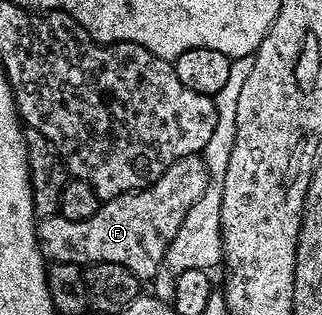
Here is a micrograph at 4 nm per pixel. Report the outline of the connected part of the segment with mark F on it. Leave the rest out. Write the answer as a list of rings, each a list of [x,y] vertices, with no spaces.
[[[201,155],[185,156],[172,162],[151,184],[105,201],[88,218],[69,220],[44,216],[37,221],[38,248],[47,261],[55,264],[119,264],[139,278],[158,275],[166,247],[176,238],[184,214],[206,189],[206,164]]]

